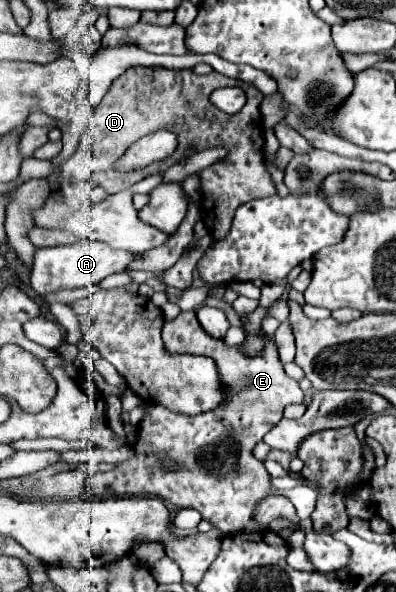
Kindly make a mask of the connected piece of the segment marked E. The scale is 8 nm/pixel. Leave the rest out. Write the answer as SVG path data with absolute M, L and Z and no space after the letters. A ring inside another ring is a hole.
M194 311L180 313L176 319L166 321L162 329L162 339L168 349L174 349L174 345L192 345L192 351L196 355L206 355L212 357L220 375L220 385L224 389L224 401L206 413L200 415L178 415L174 411L168 411L166 407L148 407L148 413L138 425L138 439L132 443L134 457L118 463L116 469L108 473L98 473L96 479L88 479L88 489L94 495L104 495L104 493L116 493L116 495L156 495L160 499L170 501L176 507L182 509L196 509L202 519L212 521L216 529L222 533L240 533L240 531L262 531L268 527L260 527L258 523L252 521L254 515L254 503L262 497L268 495L270 481L264 465L254 459L252 447L262 441L262 437L282 419L282 409L290 403L302 403L302 389L294 379L290 379L282 371L278 347L272 337L264 337L264 347L256 355L248 355L242 345L228 347L224 339L216 339L208 335L202 325L196 319ZM158 453L166 453L168 465L158 461Z

